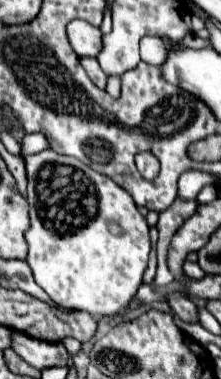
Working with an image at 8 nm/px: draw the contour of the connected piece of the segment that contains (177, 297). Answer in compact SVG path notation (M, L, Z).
M174 292L170 296L170 306L172 306L174 314L182 322L188 322L188 324L196 324L198 322L198 308L196 308L196 304L188 296L184 296L182 292Z

